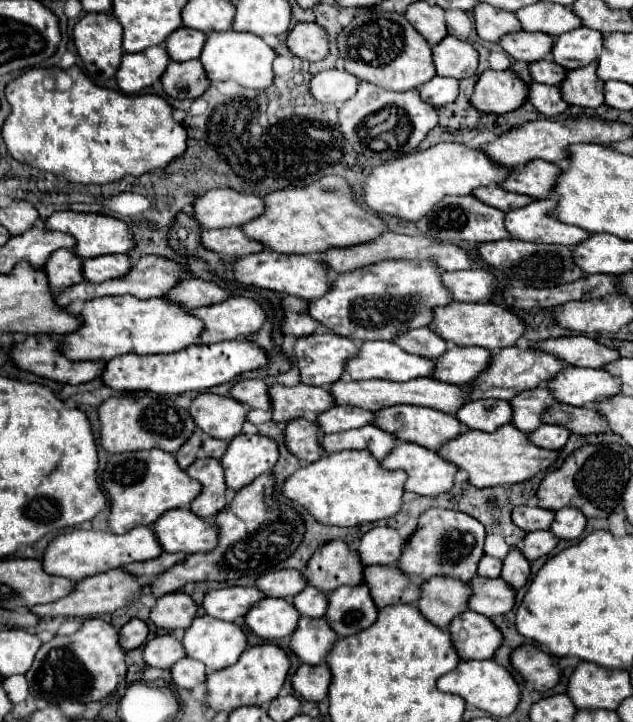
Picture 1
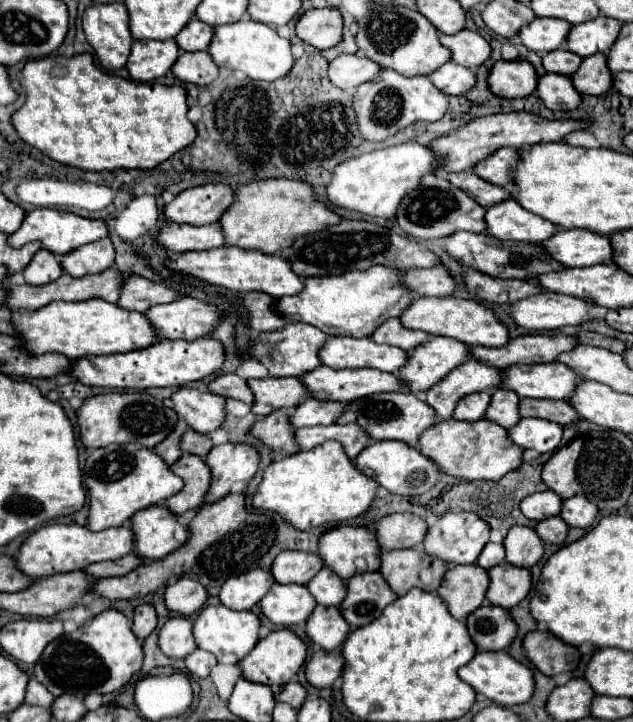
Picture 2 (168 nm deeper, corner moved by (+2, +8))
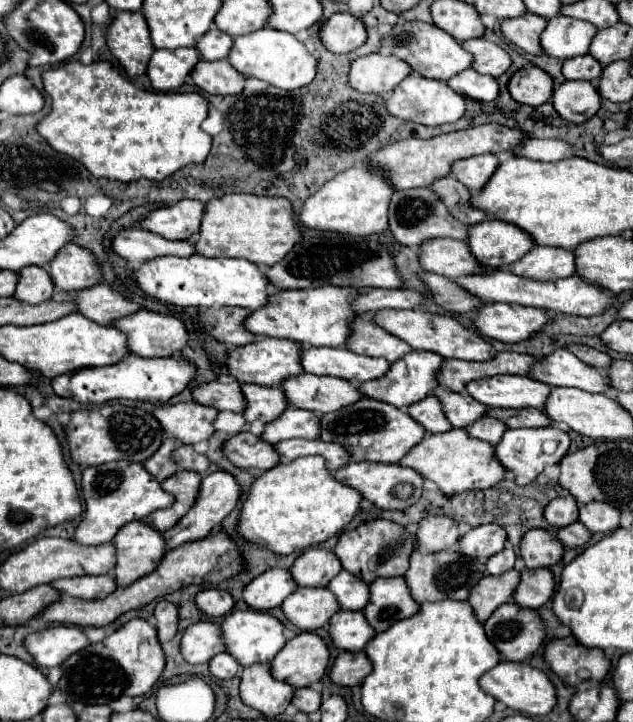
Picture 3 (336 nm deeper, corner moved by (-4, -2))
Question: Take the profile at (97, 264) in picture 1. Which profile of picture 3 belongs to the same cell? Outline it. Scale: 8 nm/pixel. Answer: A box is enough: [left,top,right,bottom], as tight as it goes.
[47,244,101,292]

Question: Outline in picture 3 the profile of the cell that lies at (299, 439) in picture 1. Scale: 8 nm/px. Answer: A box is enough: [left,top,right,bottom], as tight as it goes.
[223,432,279,470]

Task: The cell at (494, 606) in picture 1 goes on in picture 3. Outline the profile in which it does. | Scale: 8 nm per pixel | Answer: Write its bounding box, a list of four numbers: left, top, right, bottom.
[513,568,555,608]

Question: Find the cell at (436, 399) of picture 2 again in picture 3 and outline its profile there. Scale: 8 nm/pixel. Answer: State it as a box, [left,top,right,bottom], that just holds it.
[407,396,451,434]

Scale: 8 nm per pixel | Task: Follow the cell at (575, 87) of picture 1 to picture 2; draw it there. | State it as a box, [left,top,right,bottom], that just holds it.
[571,54,611,96]

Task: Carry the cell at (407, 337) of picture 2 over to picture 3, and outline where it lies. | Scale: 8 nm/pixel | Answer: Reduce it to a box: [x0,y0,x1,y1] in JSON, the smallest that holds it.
[345,318,409,362]

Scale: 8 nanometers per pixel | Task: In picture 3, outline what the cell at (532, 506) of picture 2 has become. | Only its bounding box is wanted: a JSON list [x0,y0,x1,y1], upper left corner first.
[545,494,579,528]

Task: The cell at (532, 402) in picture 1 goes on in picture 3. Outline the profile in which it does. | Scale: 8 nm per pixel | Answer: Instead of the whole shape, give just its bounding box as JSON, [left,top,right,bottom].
[465,416,505,444]

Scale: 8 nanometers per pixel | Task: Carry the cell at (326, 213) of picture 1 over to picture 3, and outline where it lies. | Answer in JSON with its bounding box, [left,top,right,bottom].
[195,194,301,266]

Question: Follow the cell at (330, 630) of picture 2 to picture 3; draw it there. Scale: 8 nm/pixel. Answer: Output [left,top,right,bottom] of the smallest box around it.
[329,610,375,652]

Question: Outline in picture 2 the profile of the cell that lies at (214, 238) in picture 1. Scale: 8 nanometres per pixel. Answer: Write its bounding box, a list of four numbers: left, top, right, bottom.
[159,222,225,252]

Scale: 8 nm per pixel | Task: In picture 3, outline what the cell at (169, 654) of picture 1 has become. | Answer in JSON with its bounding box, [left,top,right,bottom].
[181,620,225,664]

